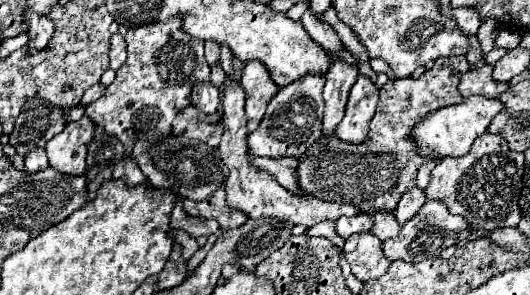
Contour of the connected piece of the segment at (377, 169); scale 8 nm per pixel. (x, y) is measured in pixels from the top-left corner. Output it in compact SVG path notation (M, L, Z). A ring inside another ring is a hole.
M439 57L435 65L427 69L419 79L391 79L381 87L381 97L377 113L371 119L367 141L351 145L331 137L327 145L319 139L311 149L307 149L305 159L299 161L295 173L301 193L313 195L325 201L347 201L361 209L363 213L387 211L393 213L399 199L411 185L415 185L415 175L419 167L427 161L437 161L437 157L421 157L411 129L429 113L439 107L457 105L463 97L457 89L459 77L469 69L465 57Z

